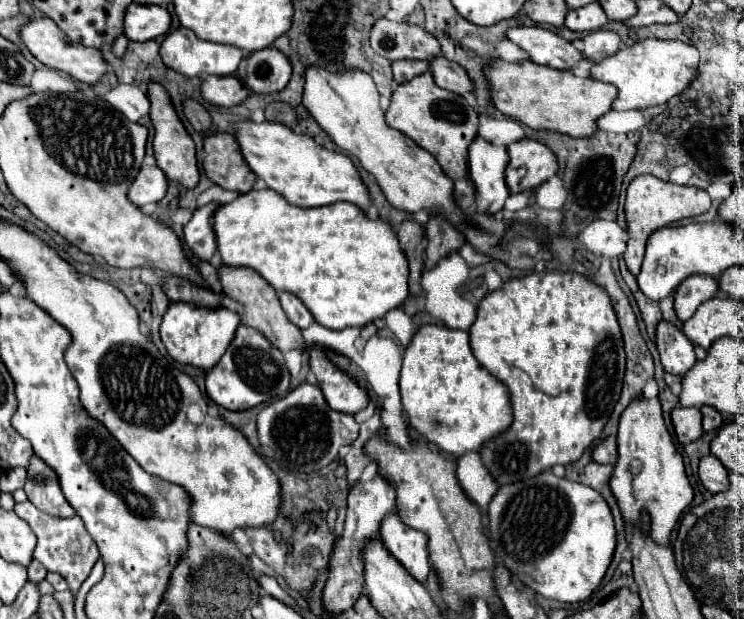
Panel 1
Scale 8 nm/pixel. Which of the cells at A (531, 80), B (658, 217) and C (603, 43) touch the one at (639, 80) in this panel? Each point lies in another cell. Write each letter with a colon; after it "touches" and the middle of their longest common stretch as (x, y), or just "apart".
A: touches (612, 85)
B: apart
C: touches (614, 53)

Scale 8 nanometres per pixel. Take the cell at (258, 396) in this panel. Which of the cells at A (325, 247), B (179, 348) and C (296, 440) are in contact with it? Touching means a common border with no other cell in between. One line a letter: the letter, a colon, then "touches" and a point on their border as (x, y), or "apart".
A: apart
B: touches (226, 349)
C: touches (278, 398)

